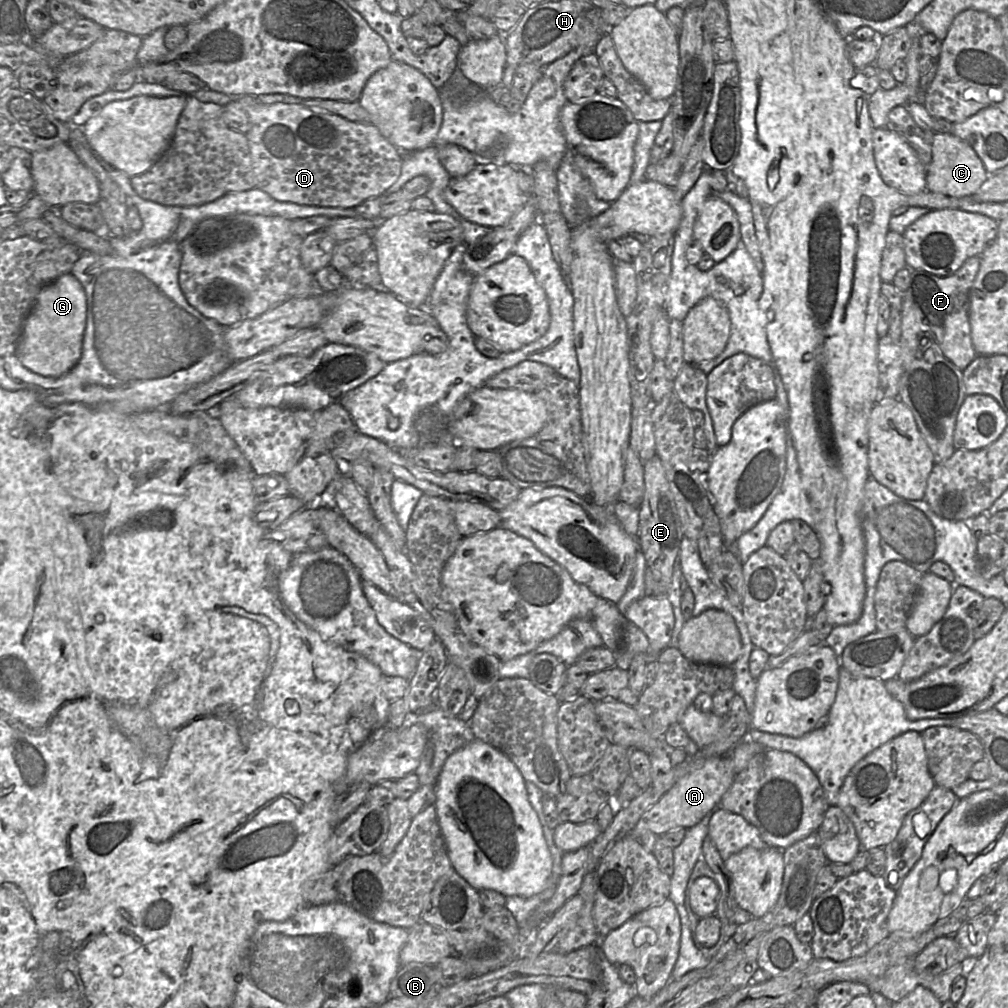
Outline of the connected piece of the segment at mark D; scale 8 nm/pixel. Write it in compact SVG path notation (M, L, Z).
M256 96L237 100L249 117L249 142L256 187L281 202L319 207L354 208L382 195L401 174L403 155L374 124L356 123L322 110L300 104L261 102Z

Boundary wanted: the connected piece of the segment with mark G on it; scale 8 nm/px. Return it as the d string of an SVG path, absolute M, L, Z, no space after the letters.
M64 274L40 291L24 322L15 355L34 373L60 377L73 368L81 357L86 321L85 290L75 276Z

